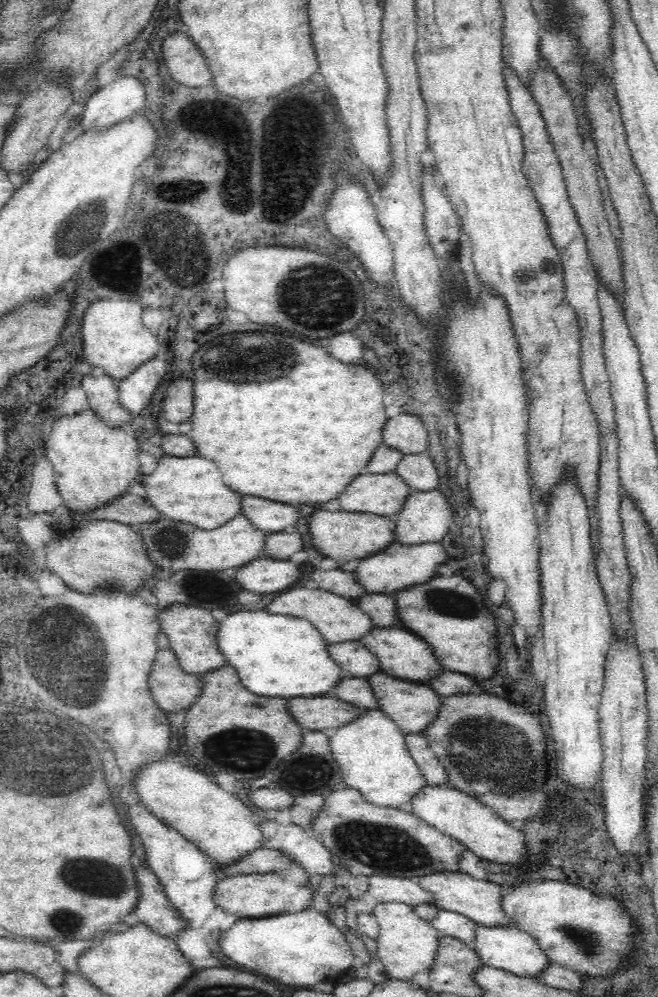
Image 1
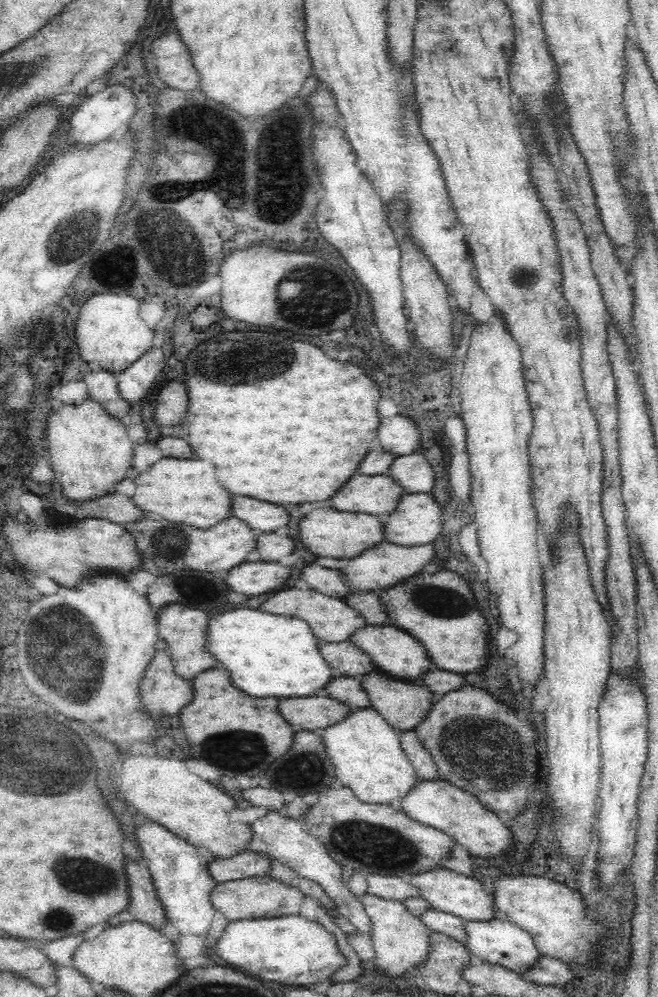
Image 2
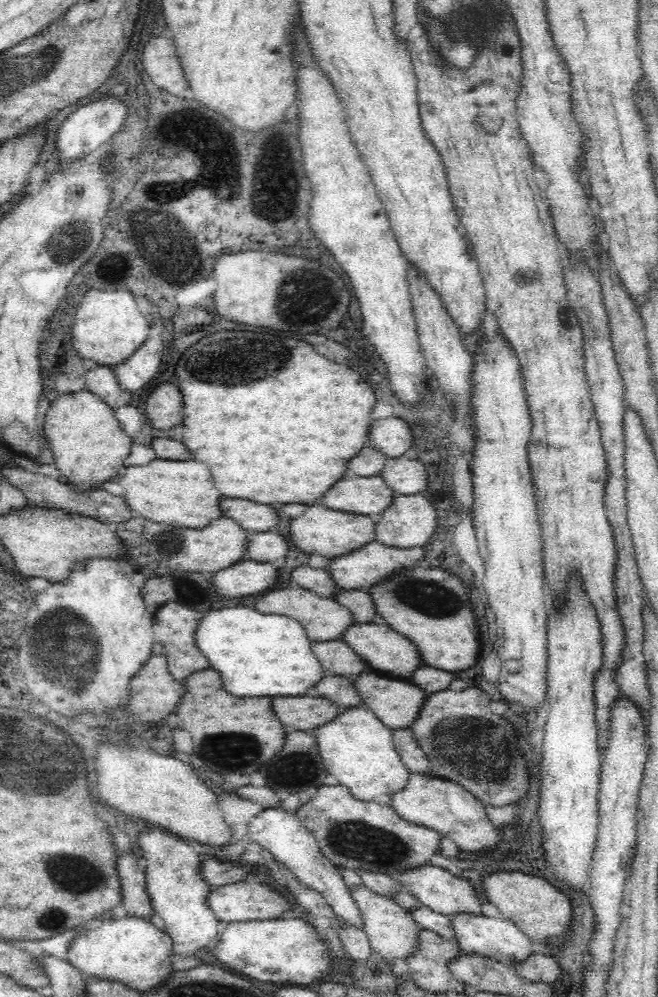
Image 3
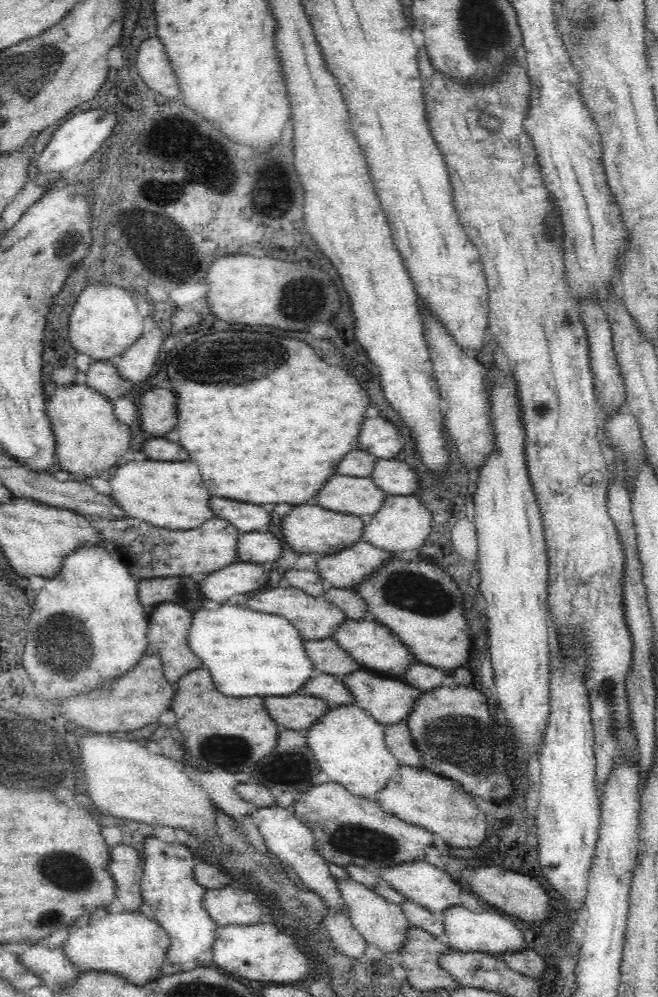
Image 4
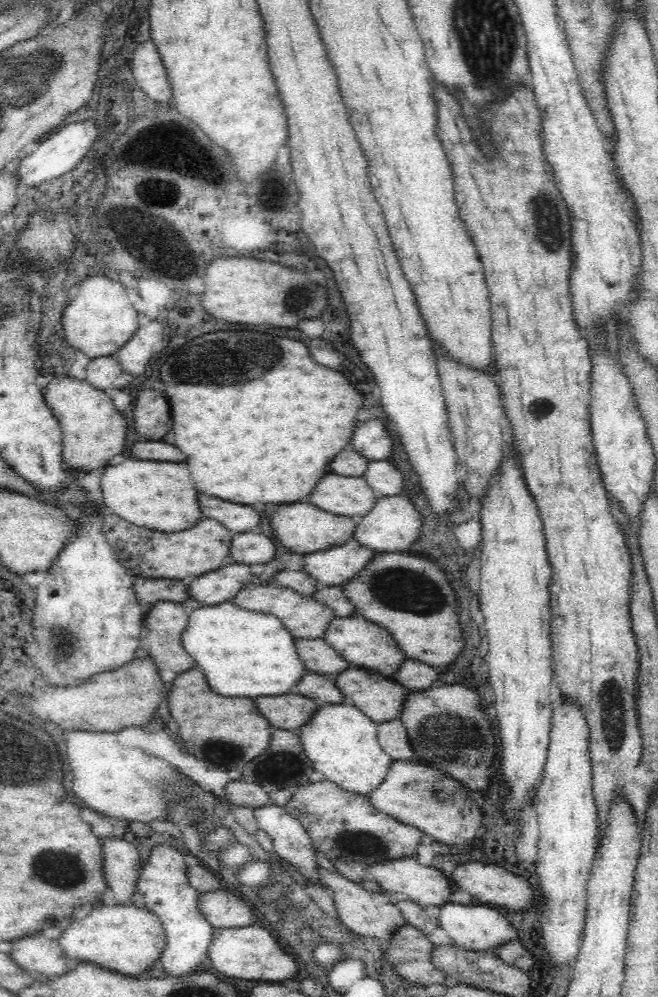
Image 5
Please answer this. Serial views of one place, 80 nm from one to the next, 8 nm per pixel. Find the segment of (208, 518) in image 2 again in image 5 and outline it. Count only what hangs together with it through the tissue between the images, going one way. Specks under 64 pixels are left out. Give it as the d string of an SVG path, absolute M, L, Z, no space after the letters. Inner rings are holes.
M128 460L105 466L101 491L105 510L139 527L162 532L178 532L194 526L202 519L198 508L198 492L190 486L188 466L178 462Z

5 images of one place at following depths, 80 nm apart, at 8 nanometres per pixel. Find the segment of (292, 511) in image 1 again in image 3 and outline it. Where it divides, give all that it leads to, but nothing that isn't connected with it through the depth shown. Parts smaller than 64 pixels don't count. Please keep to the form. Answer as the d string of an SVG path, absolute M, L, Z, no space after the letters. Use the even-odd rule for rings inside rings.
M222 498L220 516L234 518L245 531L266 532L278 524L278 514L266 504L254 504L252 500Z

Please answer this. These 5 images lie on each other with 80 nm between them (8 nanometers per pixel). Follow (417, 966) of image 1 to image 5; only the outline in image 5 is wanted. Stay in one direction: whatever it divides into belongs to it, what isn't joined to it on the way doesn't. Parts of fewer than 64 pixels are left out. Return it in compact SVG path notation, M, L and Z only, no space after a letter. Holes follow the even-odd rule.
M316 864L316 873L320 878L323 887L326 887L332 894L332 903L336 907L338 920L347 928L352 928L352 932L360 936L382 938L382 940L390 940L390 936L398 930L398 926L406 925L404 915L400 913L400 909L388 901L386 892L368 891L360 884L354 883L342 876L334 870L327 870Z

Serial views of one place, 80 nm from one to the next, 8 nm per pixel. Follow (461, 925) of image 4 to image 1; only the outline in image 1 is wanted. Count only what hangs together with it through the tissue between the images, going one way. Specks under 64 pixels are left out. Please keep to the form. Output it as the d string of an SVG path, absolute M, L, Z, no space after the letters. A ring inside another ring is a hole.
M476 923L474 940L471 941L470 946L477 952L484 965L501 968L516 976L535 978L542 970L546 970L549 962L545 952L538 946L537 940L514 924L484 926Z

